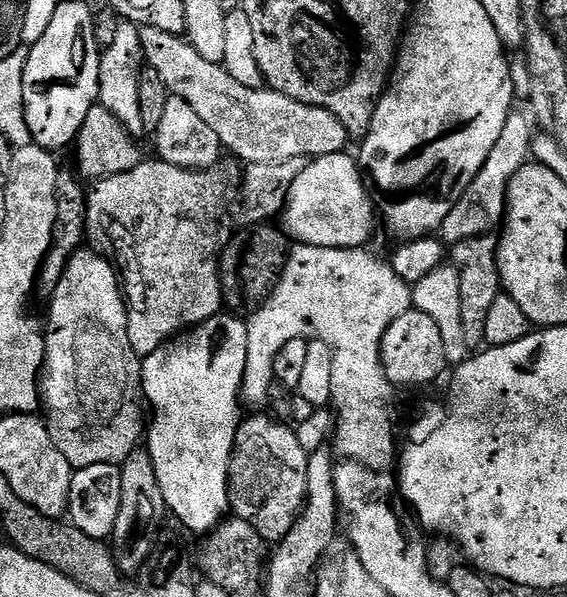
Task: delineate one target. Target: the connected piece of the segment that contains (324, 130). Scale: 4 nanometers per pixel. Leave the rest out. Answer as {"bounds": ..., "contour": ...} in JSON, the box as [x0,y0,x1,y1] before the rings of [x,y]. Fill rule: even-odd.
{"bounds":[140,26,350,164],"contour":[[[150,26],[140,27],[140,32],[145,66],[159,72],[159,76],[163,76],[163,84],[167,84],[170,95],[187,100],[187,104],[195,108],[195,113],[203,120],[203,124],[207,124],[207,128],[211,128],[215,131],[215,136],[219,136],[222,147],[228,153],[230,150],[235,157],[242,158],[242,163],[271,164],[292,158],[312,160],[342,153],[346,149],[345,145],[350,145],[347,128],[343,128],[343,124],[339,124],[339,120],[331,112],[318,106],[308,106],[299,100],[291,100],[272,88],[256,90],[247,88],[247,84],[239,84],[235,76],[225,71],[222,63],[203,60],[203,56],[199,56],[193,45],[180,34],[163,32]]]}

